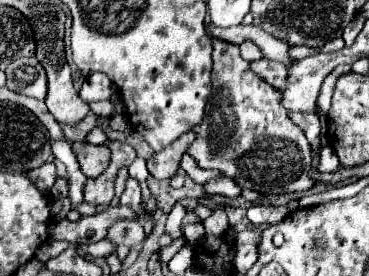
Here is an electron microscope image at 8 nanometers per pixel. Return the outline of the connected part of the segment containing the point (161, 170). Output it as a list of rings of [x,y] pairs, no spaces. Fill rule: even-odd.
[[[187,132],[187,134],[183,134],[179,140],[175,140],[173,144],[169,144],[163,152],[153,154],[151,160],[147,160],[149,174],[155,176],[157,180],[173,178],[173,176],[179,172],[181,156],[187,152],[187,148],[191,146],[191,142],[193,142],[195,138],[197,138],[195,132]]]

